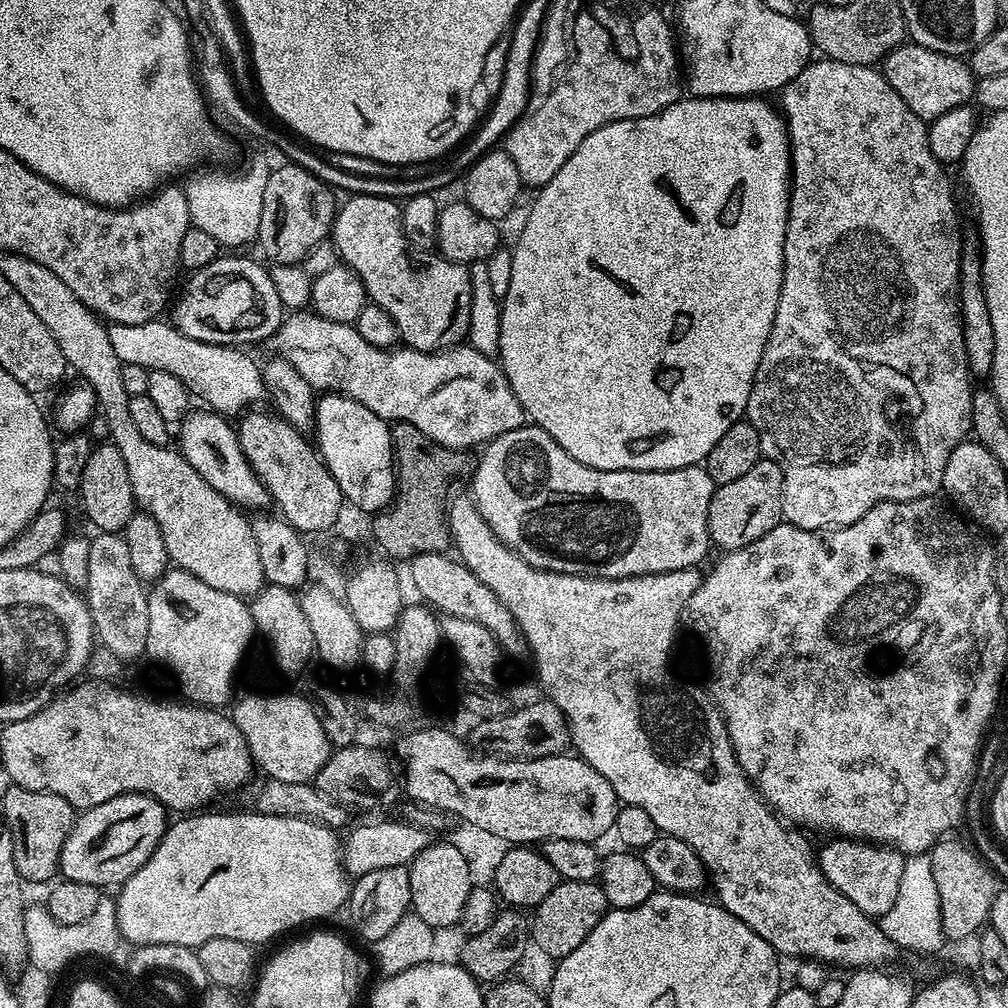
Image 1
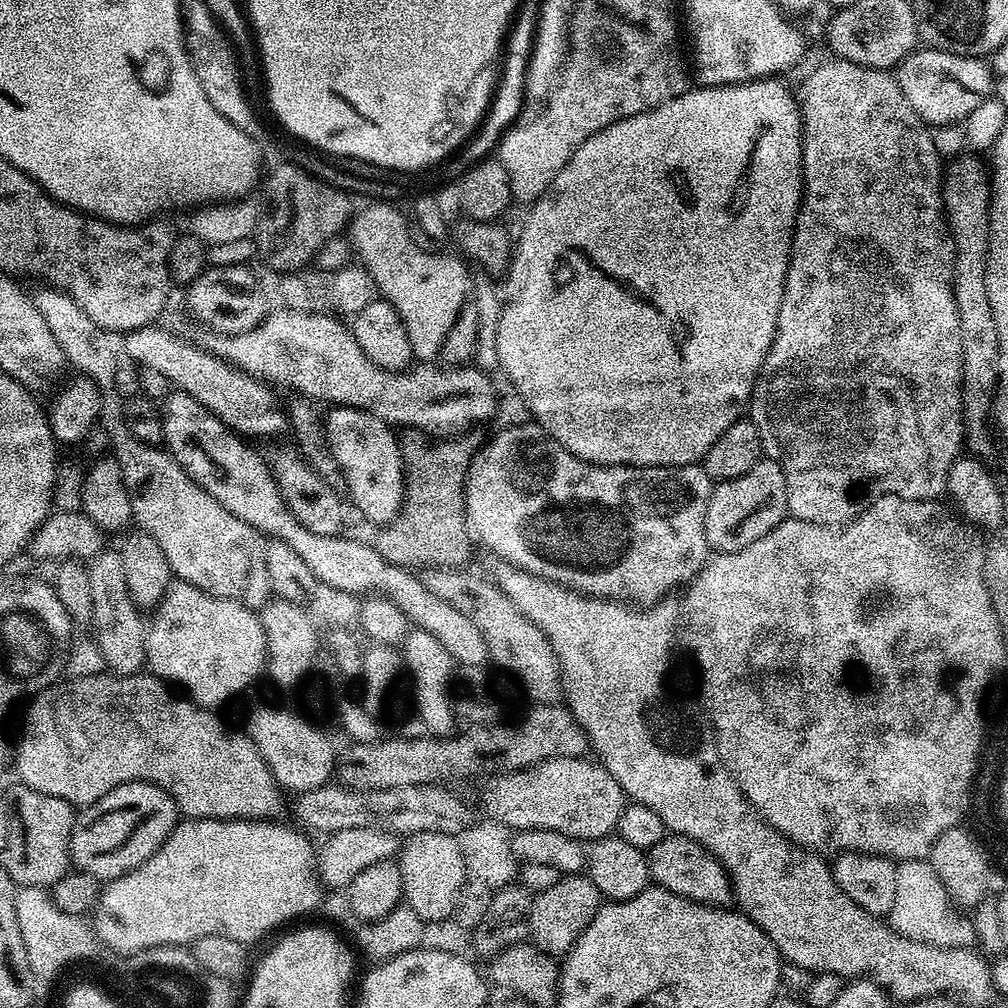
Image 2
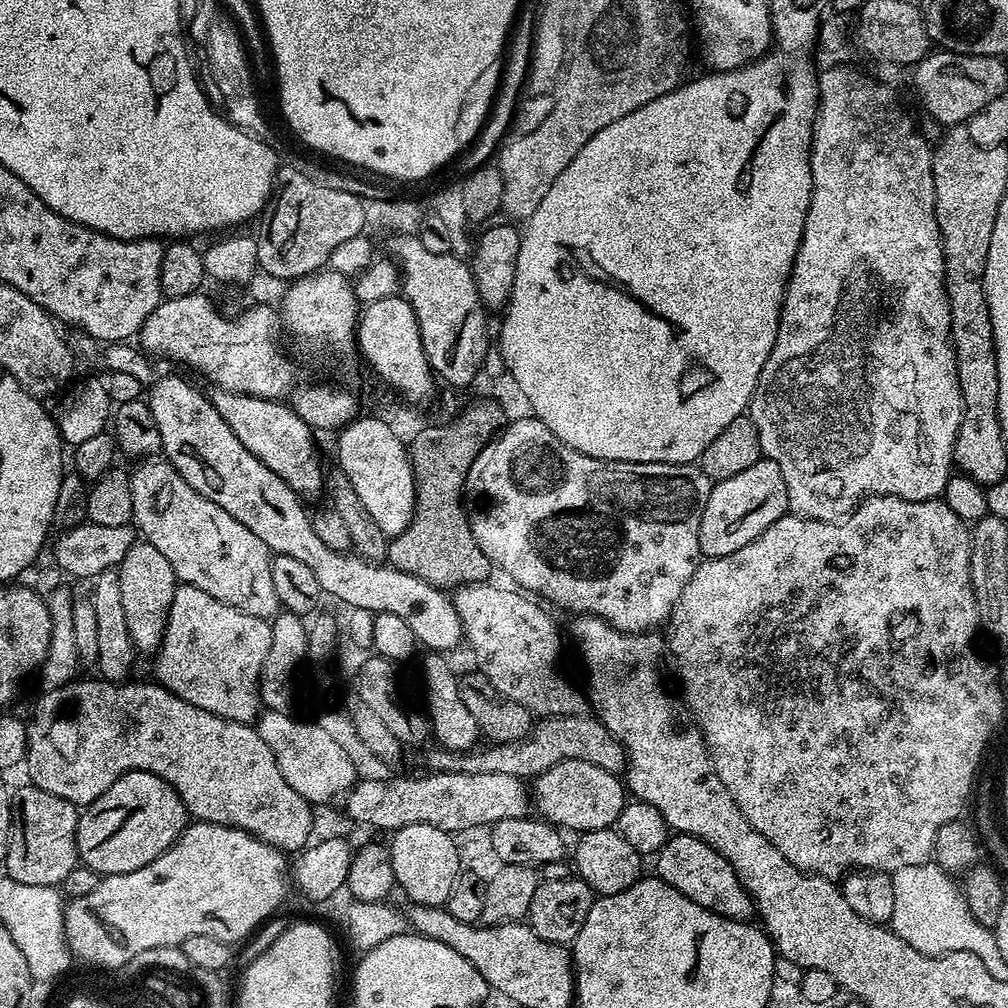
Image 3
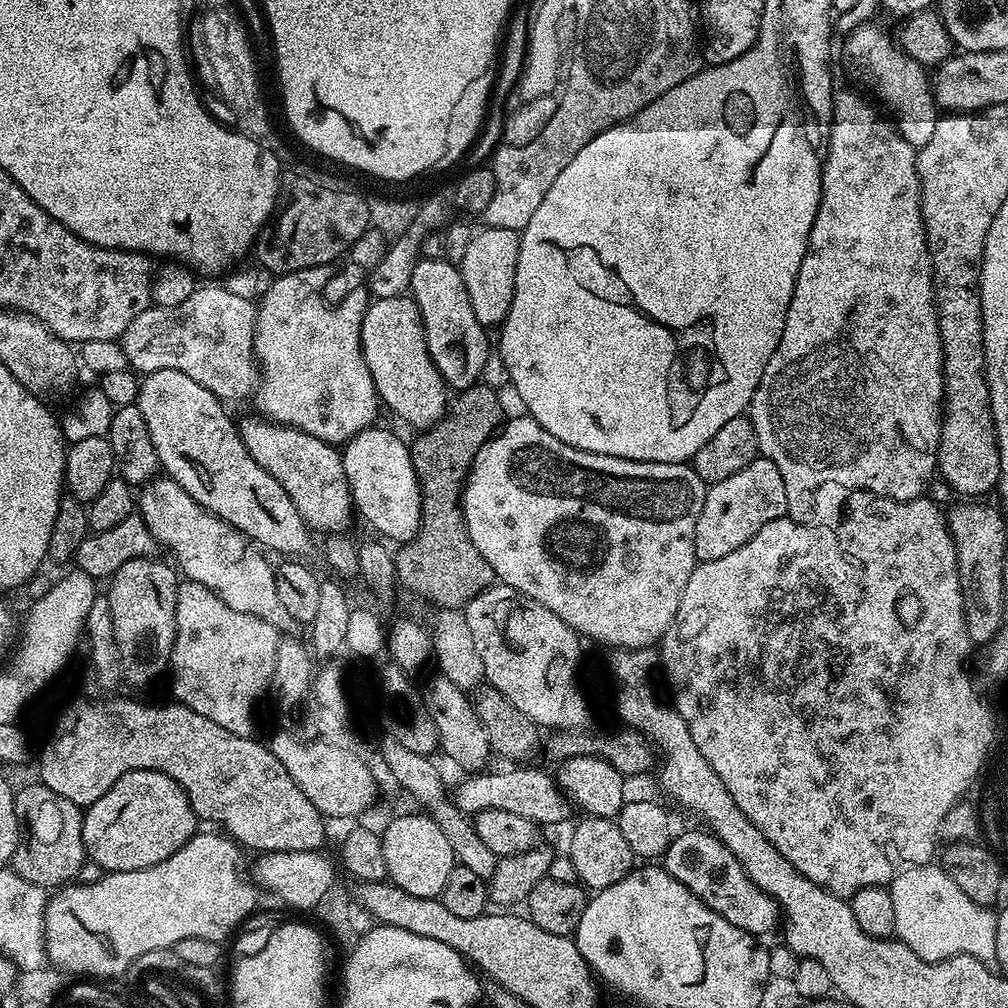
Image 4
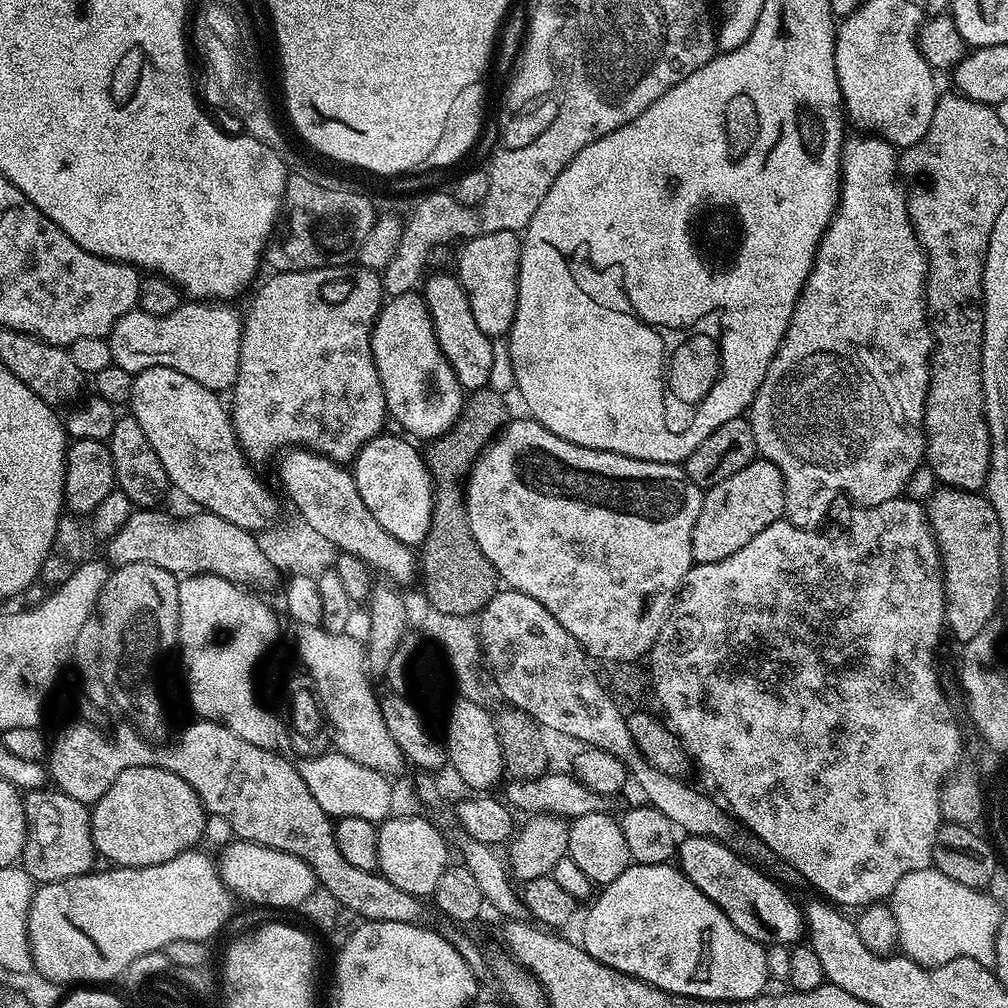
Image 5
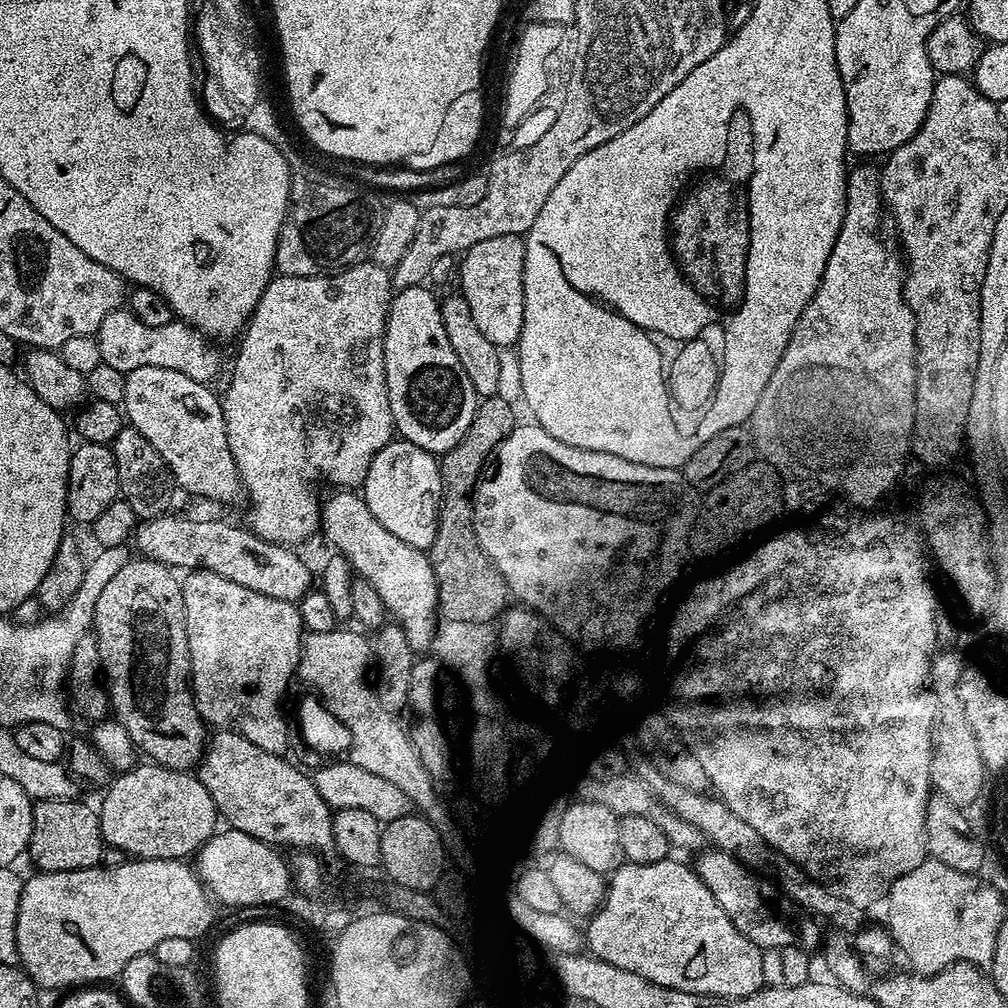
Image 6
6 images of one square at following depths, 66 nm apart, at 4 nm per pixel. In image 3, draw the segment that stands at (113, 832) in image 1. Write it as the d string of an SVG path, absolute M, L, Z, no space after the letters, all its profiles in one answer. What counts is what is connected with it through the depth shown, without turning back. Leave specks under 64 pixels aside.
M128 771L94 803L87 805L79 815L76 826L77 855L83 865L101 876L132 873L167 852L170 845L184 832L189 822L190 817L185 810L185 804L168 782L148 771Z

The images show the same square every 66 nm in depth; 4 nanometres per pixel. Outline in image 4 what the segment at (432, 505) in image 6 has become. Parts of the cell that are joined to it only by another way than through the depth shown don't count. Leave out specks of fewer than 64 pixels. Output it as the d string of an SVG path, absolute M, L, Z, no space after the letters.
M373 426L362 430L343 445L342 455L344 457L344 469L348 485L352 491L352 503L355 511L364 515L364 520L379 534L385 541L407 542L413 540L420 525L420 483L416 477L416 471L412 465L412 453L409 445L404 444L400 436L395 436L388 428Z

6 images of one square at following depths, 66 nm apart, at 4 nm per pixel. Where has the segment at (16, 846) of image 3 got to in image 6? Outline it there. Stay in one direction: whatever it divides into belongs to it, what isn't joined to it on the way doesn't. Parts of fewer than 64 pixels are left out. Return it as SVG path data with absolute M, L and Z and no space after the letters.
M80 798L70 800L37 800L38 814L32 814L32 829L27 859L32 859L42 872L69 872L97 867L106 847L100 829L100 813L83 804Z

